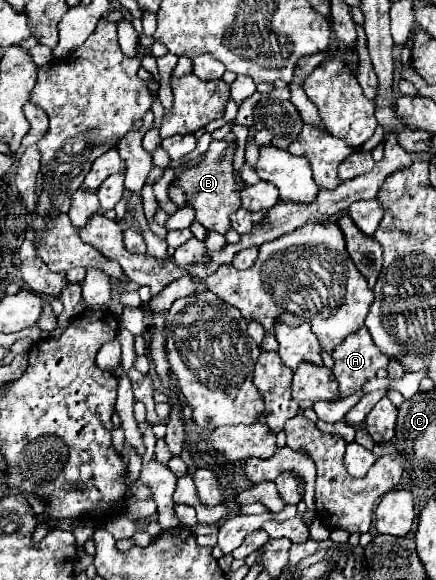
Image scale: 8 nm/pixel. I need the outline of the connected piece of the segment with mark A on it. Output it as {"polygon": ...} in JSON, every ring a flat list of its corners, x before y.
{"polygon":[[367,328,351,334,333,350,333,376,339,382,339,398,361,394,363,384,375,378,379,368,385,368,389,358,379,352]]}

